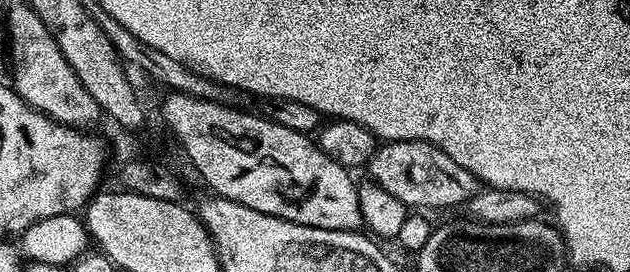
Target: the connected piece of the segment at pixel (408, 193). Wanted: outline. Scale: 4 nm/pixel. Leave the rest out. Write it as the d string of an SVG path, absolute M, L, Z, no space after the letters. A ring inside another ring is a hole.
M385 141L378 146L377 152L371 157L367 165L368 178L378 183L391 197L399 197L410 209L425 209L421 207L455 207L465 204L471 196L479 190L479 180L467 173L463 165L458 165L443 149L431 145L427 141Z

